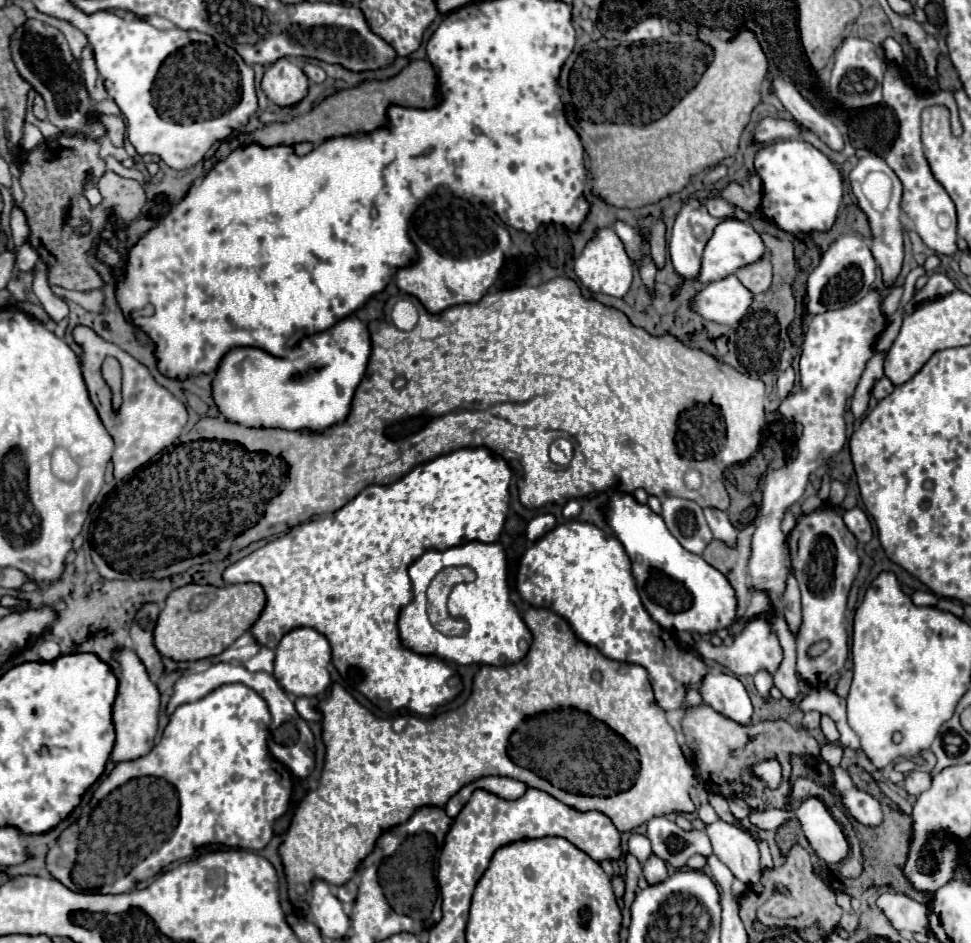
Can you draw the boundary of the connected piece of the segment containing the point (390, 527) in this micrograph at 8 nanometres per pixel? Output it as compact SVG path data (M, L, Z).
M464 448L464 450L456 450L456 452L450 452L450 454L444 454L428 464L420 464L416 466L412 472L408 472L404 478L400 478L398 482L390 484L390 486L368 486L364 488L356 498L352 498L348 504L344 504L338 512L330 514L330 516L324 516L324 518L316 518L316 520L310 520L310 522L304 522L304 524L298 524L294 528L290 528L288 534L268 542L266 546L254 550L252 554L248 554L246 558L234 562L232 566L226 568L224 572L224 580L226 582L256 582L264 588L266 592L266 608L264 612L260 614L258 622L252 626L252 634L256 636L258 642L266 644L268 648L276 648L276 644L282 640L284 634L288 634L290 630L294 628L302 628L302 626L308 626L308 628L314 628L318 632L322 632L330 646L332 646L332 664L336 666L336 670L340 672L340 676L344 678L344 682L358 690L360 694L364 694L372 704L376 704L380 710L384 712L398 712L398 710L410 710L414 714L420 714L420 716L428 716L432 714L436 708L444 706L446 702L454 700L460 692L462 692L462 678L460 674L450 668L442 658L438 656L424 656L424 654L416 654L412 652L410 648L406 648L400 640L400 634L398 634L398 616L402 612L404 606L408 606L408 602L412 600L412 590L410 590L410 578L408 578L408 568L426 552L426 550L448 550L452 546L458 546L458 544L466 544L466 542L472 542L472 540L478 540L478 542L496 542L502 528L504 528L504 522L506 522L506 514L508 514L508 504L510 504L510 482L512 482L512 470L510 466L506 464L506 460L498 454L492 454L490 450L486 448Z

